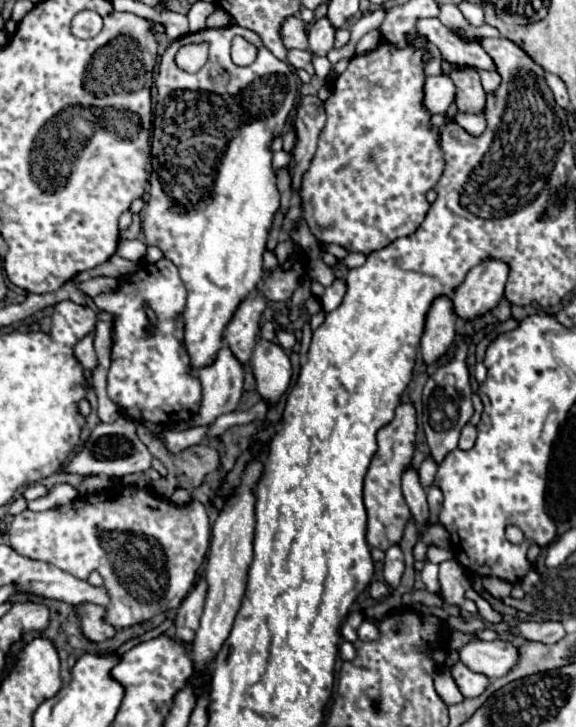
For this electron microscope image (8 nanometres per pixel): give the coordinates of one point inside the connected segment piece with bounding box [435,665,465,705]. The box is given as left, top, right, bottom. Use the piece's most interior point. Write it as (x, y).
(444, 683)

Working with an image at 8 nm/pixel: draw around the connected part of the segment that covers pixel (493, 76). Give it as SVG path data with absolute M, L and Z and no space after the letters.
M479 71L481 75L481 83L483 83L483 89L489 93L491 87L499 87L501 83L501 75L495 73L495 71Z

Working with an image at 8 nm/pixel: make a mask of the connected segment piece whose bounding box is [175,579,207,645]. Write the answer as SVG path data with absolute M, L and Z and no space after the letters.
M203 579L197 581L193 591L183 599L183 603L177 609L175 617L175 627L177 627L177 641L181 643L191 643L195 637L195 631L199 629L199 619L203 613L203 601L207 595L207 583Z

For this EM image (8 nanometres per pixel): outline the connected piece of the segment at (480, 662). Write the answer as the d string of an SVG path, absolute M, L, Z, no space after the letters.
M471 641L459 649L459 659L477 673L503 677L519 663L519 649L511 641Z

